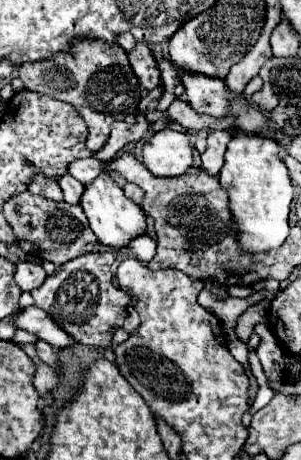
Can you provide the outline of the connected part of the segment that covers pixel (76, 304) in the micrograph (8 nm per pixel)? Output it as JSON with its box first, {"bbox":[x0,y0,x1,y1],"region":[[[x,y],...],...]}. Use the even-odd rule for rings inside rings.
{"bbox":[31,254,129,346],"region":[[[83,254],[45,278],[43,286],[31,290],[35,306],[45,310],[61,328],[65,328],[77,342],[89,346],[111,346],[113,334],[123,326],[127,316],[129,294],[113,286],[111,264],[115,256],[105,254]]]}

